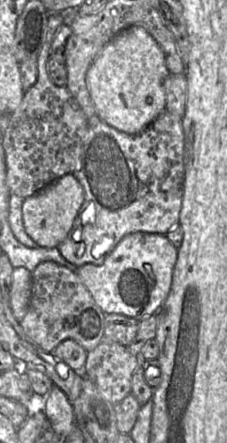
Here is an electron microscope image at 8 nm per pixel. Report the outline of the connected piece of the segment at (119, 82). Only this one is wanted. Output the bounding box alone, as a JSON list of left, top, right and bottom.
[86,26,170,134]

